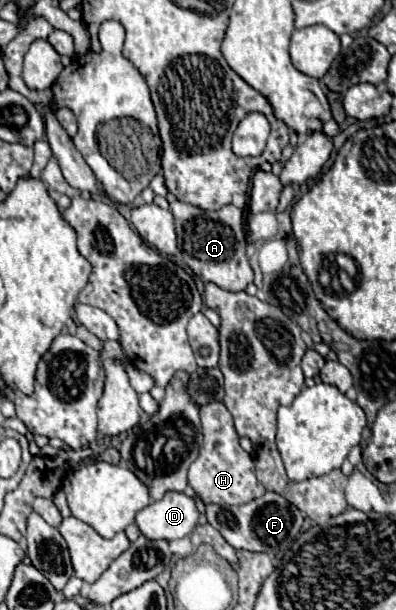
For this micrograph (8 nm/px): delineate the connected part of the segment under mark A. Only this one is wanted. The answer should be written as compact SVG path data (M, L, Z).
M172 201L170 211L176 223L180 259L200 275L204 283L216 283L228 291L244 291L246 285L252 283L254 273L246 257L242 209L236 205L224 205L218 211L204 211L182 201Z

